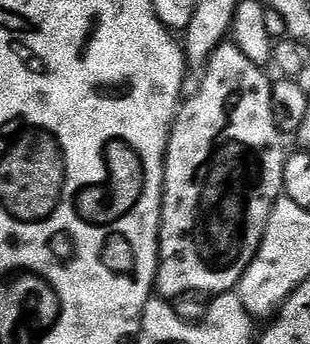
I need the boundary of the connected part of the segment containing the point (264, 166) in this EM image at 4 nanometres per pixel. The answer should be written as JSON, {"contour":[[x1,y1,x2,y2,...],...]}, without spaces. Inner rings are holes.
{"contour":[[227,42,210,55,198,89,181,101,170,128,164,166,158,276,154,280,161,299,174,302,202,292,207,292,210,298,224,292,233,293,257,254,269,215,284,195,284,166,288,155,288,148,282,145,284,133,276,126,276,118,272,118,272,80,266,74,248,62,232,42]]}

